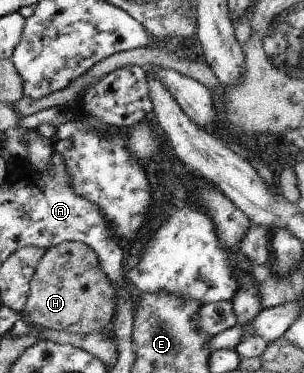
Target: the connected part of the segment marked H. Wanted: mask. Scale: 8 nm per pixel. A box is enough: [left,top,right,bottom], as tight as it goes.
[23,242,115,334]

